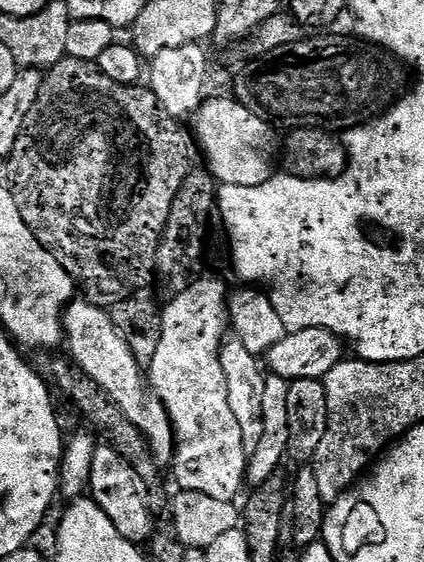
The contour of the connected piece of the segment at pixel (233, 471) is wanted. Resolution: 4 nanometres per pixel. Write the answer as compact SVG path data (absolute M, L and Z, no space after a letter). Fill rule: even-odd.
M205 277L190 281L185 291L164 303L163 336L147 367L147 381L167 408L173 424L177 450L171 471L177 477L176 485L232 502L247 482L247 455L235 412L231 412L227 376L221 363L221 337L230 329L229 304L224 284L217 278Z

